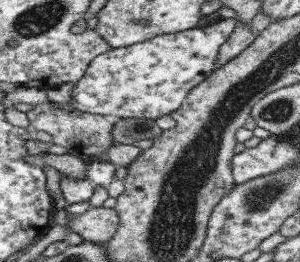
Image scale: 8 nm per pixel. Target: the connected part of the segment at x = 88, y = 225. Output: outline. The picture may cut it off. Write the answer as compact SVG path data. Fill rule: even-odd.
M66 207L57 210L54 220L58 225L69 227L80 234L83 241L108 243L119 226L119 215L114 208L95 207L78 214L69 216Z

